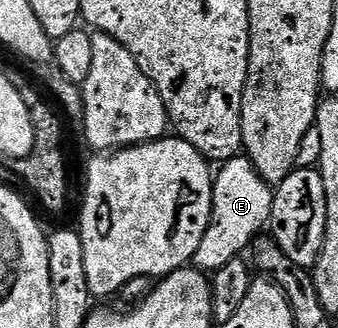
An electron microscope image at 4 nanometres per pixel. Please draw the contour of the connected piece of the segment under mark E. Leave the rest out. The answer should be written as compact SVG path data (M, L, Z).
M245 155L235 156L222 164L212 183L214 199L211 206L211 222L193 260L200 270L211 273L238 258L246 247L248 250L256 237L268 226L274 195L272 186L260 177L255 166Z

